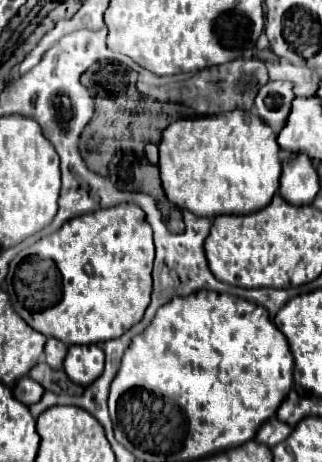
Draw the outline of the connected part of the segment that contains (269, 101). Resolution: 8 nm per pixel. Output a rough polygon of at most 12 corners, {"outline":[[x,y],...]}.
{"outline":[[268,81],[256,113],[280,131],[294,99],[290,81]]}

